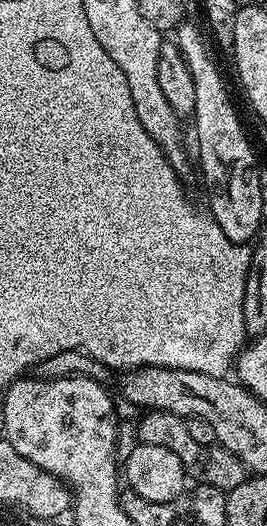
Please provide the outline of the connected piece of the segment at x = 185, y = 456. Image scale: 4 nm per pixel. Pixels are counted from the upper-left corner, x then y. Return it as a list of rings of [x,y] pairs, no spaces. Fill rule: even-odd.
[[[151,409],[144,415],[146,417],[142,421],[136,422],[138,442],[151,447],[167,447],[167,451],[175,451],[175,455],[179,455],[183,463],[186,474],[192,480],[194,477],[194,482],[228,491],[239,487],[239,483],[245,481],[247,470],[242,461],[221,445],[195,443],[195,439],[191,439],[191,431],[187,431],[186,418],[162,409]]]

